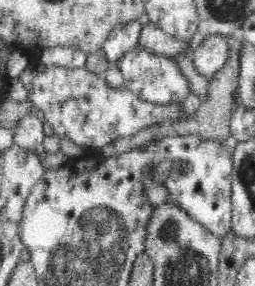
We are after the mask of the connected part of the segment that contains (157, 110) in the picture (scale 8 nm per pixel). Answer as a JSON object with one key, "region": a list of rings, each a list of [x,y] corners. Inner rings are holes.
{"region":[[[33,60],[19,78],[28,90],[28,99],[35,105],[36,112],[53,127],[53,133],[96,154],[116,139],[135,136],[140,129],[163,123],[182,123],[191,120],[197,112],[197,109],[187,109],[185,98],[158,104],[144,101],[128,86],[114,89],[107,79],[99,79],[85,65],[64,69]]]}

